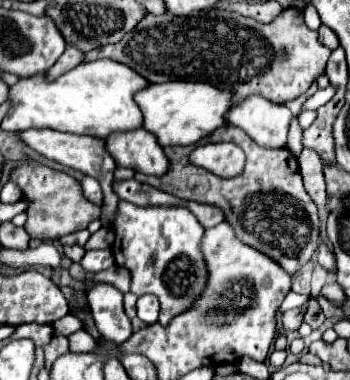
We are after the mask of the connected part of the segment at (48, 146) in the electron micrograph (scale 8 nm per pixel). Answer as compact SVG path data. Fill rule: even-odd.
M27 129L23 133L19 133L19 139L31 147L33 151L37 151L39 155L51 159L51 161L57 161L65 167L71 167L75 171L81 171L93 179L97 179L103 187L103 204L101 206L102 214L101 221L104 226L111 226L107 224L113 223L113 219L117 209L117 203L119 198L115 195L114 191L111 191L111 183L113 183L113 171L117 169L113 157L103 149L103 141L101 139L95 139L95 137L89 137L89 135L71 135L71 133L61 133L61 131L51 131L51 129Z

